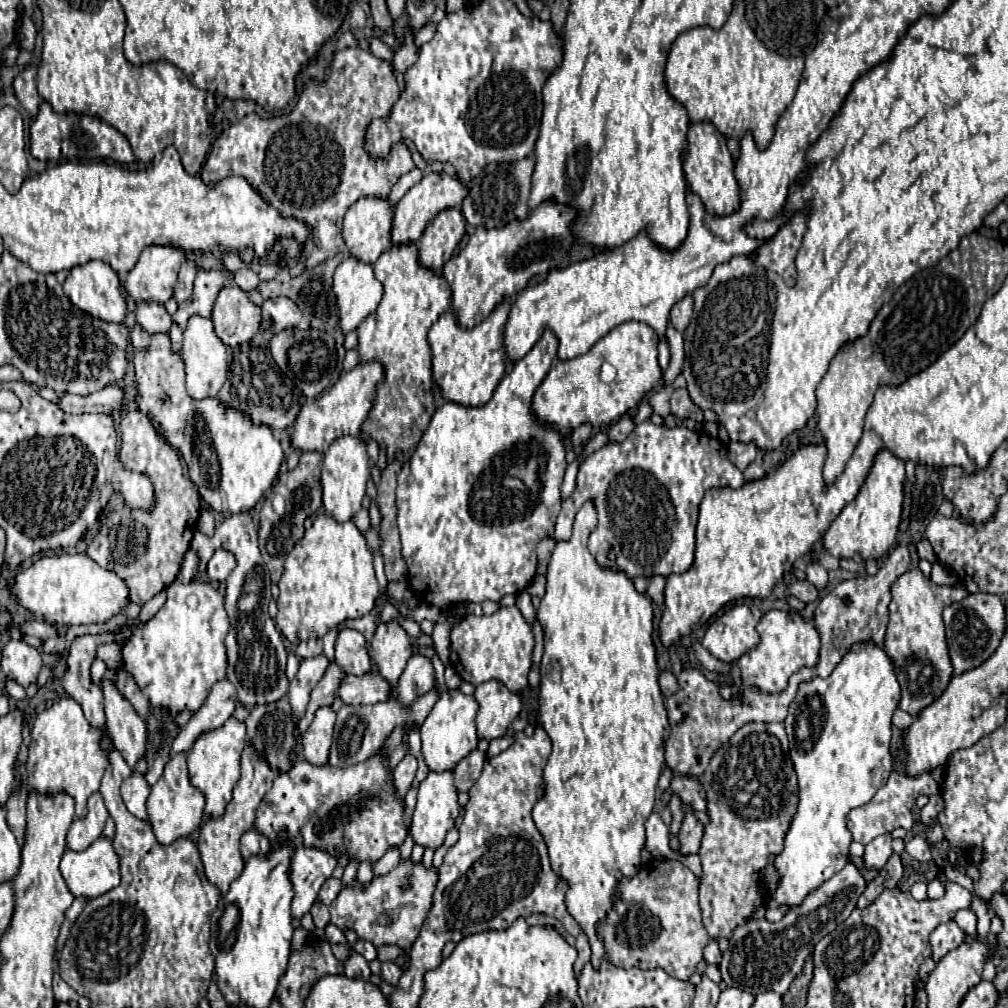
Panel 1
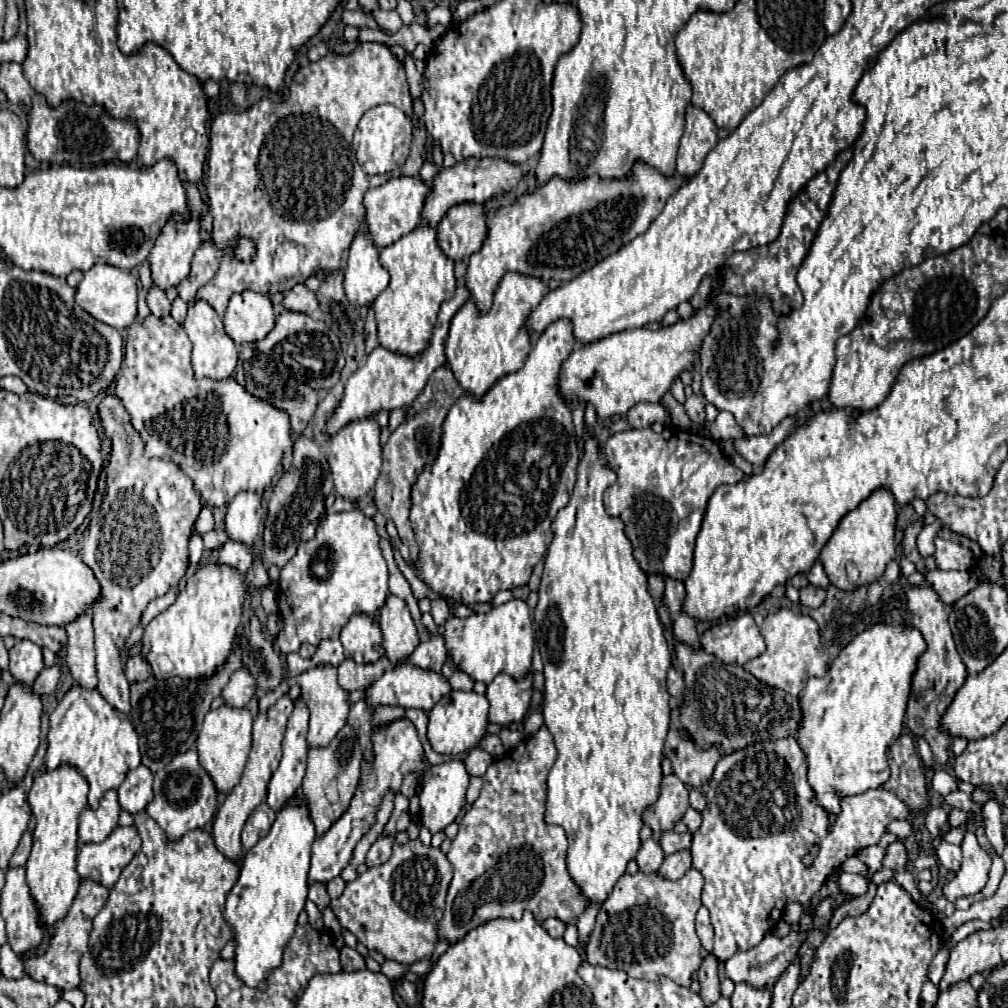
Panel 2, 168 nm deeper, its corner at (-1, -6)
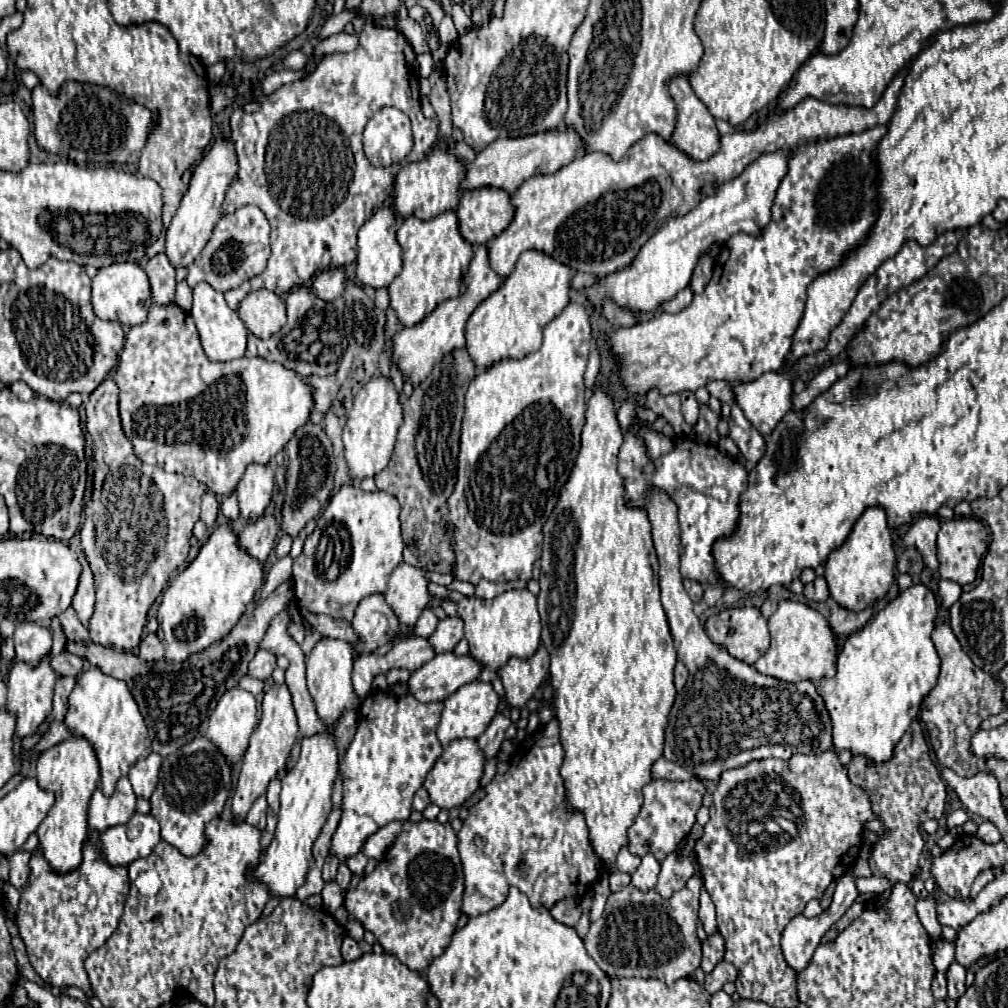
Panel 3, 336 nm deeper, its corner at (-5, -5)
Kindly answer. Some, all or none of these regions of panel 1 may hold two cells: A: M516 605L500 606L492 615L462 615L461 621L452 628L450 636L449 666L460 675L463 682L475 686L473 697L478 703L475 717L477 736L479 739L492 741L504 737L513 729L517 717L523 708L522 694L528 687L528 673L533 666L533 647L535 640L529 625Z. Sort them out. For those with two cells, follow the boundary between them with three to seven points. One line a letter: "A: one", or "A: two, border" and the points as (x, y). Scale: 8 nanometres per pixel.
A: two, border (475, 686), (482, 681), (494, 679), (501, 682), (512, 692), (521, 695)

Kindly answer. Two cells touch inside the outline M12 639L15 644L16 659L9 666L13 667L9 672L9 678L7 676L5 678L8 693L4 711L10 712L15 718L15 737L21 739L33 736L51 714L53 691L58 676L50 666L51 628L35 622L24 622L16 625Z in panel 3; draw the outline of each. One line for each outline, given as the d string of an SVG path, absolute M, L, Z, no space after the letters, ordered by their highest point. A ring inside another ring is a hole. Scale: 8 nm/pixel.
M24 622L16 625L12 639L15 644L15 660L18 662L34 667L47 658L47 655L51 655L52 631L49 627Z
M47 655L47 658L41 660L41 663L34 667L16 660L9 666L13 668L9 672L9 678L7 676L5 678L8 693L4 711L10 712L15 718L15 737L19 739L33 736L51 714L53 691L58 676L50 666L50 657L51 655Z

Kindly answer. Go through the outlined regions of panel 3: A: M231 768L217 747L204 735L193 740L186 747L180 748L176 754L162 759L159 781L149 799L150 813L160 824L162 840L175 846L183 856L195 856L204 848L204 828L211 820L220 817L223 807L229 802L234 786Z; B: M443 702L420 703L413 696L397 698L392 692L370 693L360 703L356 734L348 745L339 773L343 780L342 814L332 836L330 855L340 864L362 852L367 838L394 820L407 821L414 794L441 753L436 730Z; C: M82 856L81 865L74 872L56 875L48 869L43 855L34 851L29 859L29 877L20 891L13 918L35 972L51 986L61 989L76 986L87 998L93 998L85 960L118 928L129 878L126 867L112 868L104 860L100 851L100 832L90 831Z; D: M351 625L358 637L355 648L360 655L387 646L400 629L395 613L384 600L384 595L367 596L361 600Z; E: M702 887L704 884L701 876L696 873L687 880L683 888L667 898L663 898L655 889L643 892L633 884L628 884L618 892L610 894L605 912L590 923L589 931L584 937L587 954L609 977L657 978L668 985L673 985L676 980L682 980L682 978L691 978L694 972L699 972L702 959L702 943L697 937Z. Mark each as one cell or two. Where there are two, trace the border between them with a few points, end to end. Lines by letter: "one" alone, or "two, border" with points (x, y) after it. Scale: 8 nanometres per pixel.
A: one
B: one
C: one
D: one
E: one

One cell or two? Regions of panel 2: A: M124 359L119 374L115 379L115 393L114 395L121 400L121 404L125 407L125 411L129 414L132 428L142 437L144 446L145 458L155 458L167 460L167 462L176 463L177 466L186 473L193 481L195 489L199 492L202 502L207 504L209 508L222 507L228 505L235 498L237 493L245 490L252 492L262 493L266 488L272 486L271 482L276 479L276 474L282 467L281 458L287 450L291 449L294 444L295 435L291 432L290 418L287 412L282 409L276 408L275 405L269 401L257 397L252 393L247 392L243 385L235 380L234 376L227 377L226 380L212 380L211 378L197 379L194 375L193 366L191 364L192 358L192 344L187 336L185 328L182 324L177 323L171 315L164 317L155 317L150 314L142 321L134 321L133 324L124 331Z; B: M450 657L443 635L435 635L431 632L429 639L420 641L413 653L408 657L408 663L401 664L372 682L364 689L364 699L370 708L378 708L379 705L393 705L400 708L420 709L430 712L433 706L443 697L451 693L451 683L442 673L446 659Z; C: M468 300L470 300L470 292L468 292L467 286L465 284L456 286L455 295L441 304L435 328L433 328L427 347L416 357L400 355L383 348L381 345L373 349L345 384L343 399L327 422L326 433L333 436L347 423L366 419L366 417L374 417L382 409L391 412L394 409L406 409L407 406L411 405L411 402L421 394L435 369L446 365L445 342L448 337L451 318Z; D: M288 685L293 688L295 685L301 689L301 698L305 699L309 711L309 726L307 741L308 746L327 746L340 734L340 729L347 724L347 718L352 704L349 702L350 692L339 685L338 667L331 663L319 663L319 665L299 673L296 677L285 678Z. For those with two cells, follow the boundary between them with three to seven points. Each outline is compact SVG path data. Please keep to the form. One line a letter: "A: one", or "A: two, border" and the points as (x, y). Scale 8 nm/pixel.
A: one
B: two, border (408, 662), (424, 668), (439, 672)
C: one
D: one

